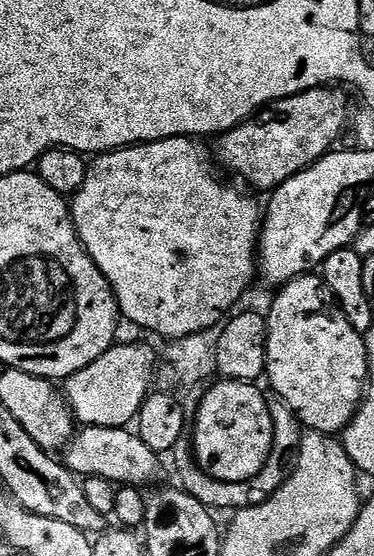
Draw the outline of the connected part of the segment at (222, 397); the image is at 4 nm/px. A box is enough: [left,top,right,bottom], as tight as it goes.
[190,379,274,483]

